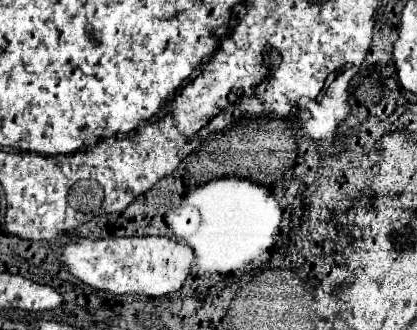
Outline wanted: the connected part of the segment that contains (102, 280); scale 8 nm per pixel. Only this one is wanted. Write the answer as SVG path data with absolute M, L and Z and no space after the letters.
M165 236L109 237L97 241L82 238L75 244L63 244L63 254L59 260L73 276L93 288L109 290L113 294L131 292L165 296L183 286L193 260L193 250Z

